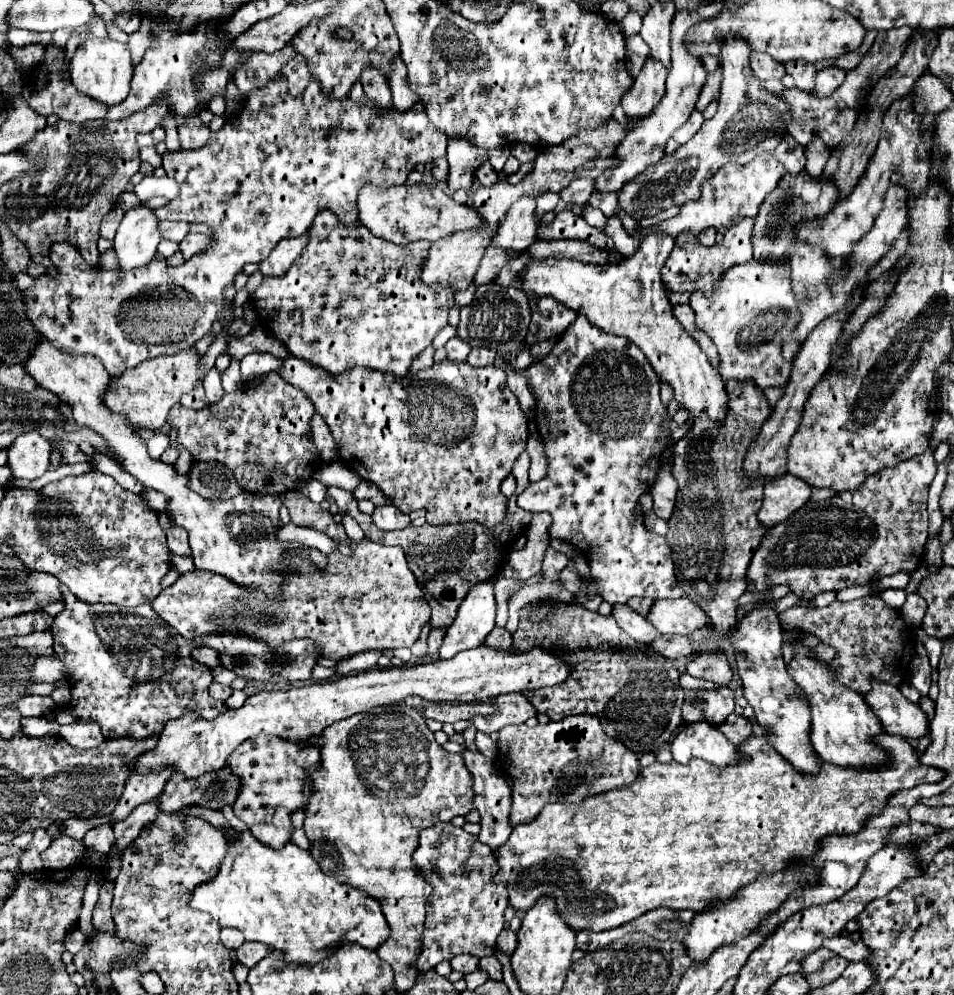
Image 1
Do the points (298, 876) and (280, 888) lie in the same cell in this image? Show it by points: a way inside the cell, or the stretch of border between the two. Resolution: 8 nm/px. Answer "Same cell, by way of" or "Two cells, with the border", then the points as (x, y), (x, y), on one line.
Same cell, by way of (290, 882)

